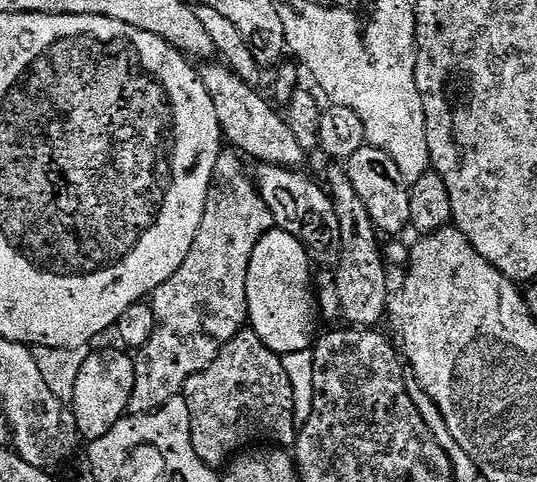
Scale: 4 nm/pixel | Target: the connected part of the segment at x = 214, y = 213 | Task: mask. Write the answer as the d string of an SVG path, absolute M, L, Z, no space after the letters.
M222 152L218 156L218 160L214 164L214 172L212 173L212 186L208 189L208 199L206 200L206 208L202 216L202 224L198 228L198 236L194 236L194 248L190 248L190 252L186 256L186 260L182 260L182 268L178 268L178 272L174 272L174 276L170 276L170 280L166 280L166 284L162 284L150 296L150 305L153 310L154 332L150 336L144 347L137 349L134 354L136 367L134 368L134 392L130 396L129 411L132 414L149 414L158 408L162 408L162 404L166 404L172 398L181 397L186 380L190 380L190 376L194 376L198 372L202 372L211 362L218 356L218 352L222 352L222 348L226 344L230 344L230 340L234 340L234 336L238 336L240 330L245 329L248 322L248 305L246 304L246 272L250 268L250 256L254 256L254 248L258 248L258 240L262 240L262 236L268 230L273 229L272 213L266 204L266 200L262 200L260 191L256 189L256 183L253 175L244 171L245 159L236 152Z

